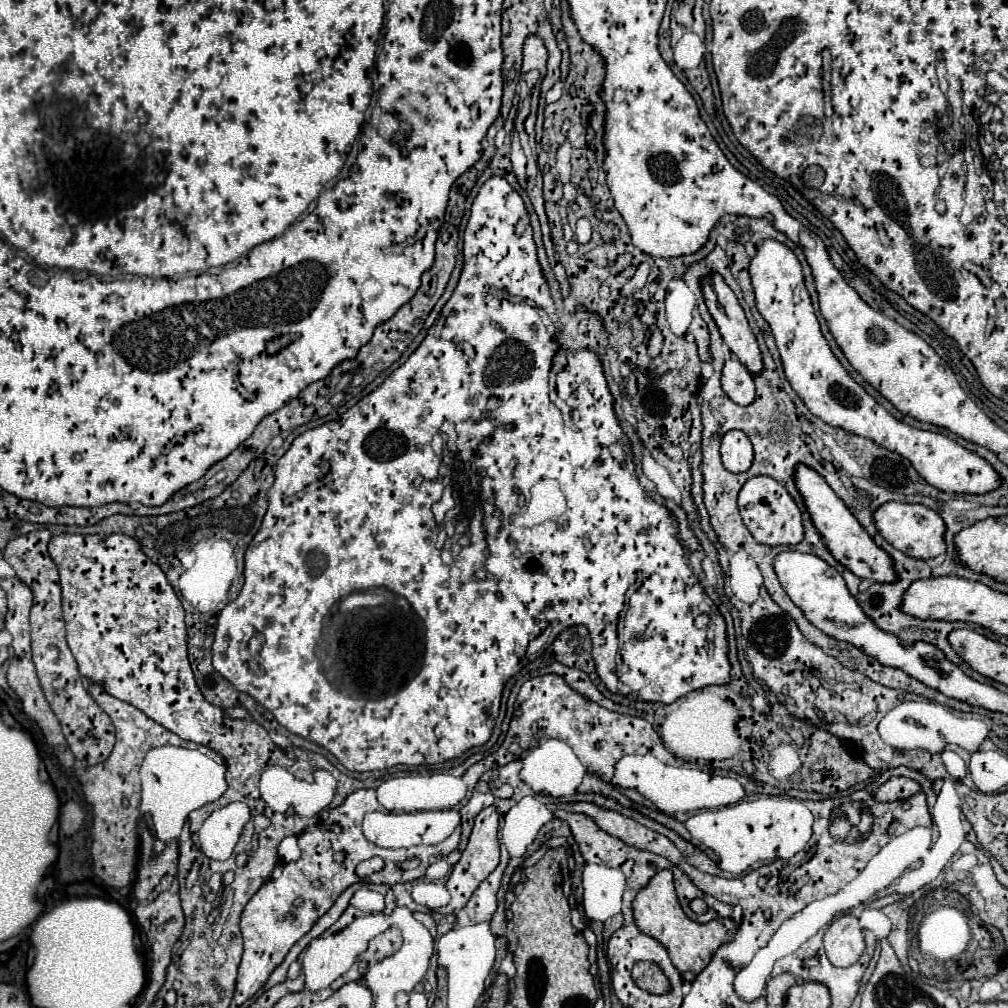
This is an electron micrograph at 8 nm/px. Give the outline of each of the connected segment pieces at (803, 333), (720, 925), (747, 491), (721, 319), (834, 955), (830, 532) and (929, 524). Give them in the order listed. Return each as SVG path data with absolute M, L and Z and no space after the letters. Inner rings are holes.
M763 240L749 264L749 276L755 290L755 306L771 326L785 376L811 414L829 426L837 426L851 434L869 438L875 444L901 454L913 464L923 480L927 480L927 484L943 492L985 494L999 486L999 474L981 456L965 450L939 432L919 430L899 422L847 374L821 334L811 296L803 282L801 264L793 250L777 240Z
M661 870L657 872L651 882L635 896L633 900L633 918L637 928L655 938L657 942L663 944L663 948L669 952L669 958L673 962L673 966L683 974L683 972L693 972L699 974L713 958L713 954L717 952L717 948L721 944L727 944L735 938L737 926L731 918L719 918L719 920L711 920L707 924L699 924L693 922L685 916L685 912L681 910L681 904L677 900L675 888L673 888L673 874L671 870Z
M769 476L749 478L739 492L737 504L739 504L739 512L741 512L745 526L749 528L749 532L753 534L757 542L767 544L767 546L779 546L779 544L795 546L803 540L801 512L797 504L793 502L793 498L787 494L787 490L777 480Z
M717 272L715 274L709 274L701 280L701 288L703 288L703 298L705 298L705 304L707 304L707 310L711 314L711 318L715 320L717 328L719 328L719 334L723 338L723 342L731 348L731 352L739 358L739 362L751 372L751 374L757 374L763 370L763 360L761 360L761 352L759 352L759 346L757 346L757 340L749 328L749 322L745 318L745 312L737 300L737 296L733 294L733 290L725 284L723 276L719 276Z
M851 914L839 916L831 922L825 932L825 952L833 966L847 968L859 960L863 954L863 930L859 928L859 920Z
M799 464L795 468L795 486L803 496L805 508L811 514L811 520L813 520L817 532L821 534L821 538L825 540L829 552L833 554L833 558L837 562L841 562L847 570L851 570L859 578L869 578L873 582L895 582L897 580L897 576L893 572L893 562L887 556L887 552L883 552L871 540L871 536L863 530L863 526L847 510L843 500L837 498L837 494L831 490L831 486L825 482L825 478L821 474L817 474L813 468L809 468L805 464Z
M885 502L875 510L875 526L879 534L897 550L915 558L933 558L947 550L945 546L945 524L939 514L923 504L903 504L903 502Z

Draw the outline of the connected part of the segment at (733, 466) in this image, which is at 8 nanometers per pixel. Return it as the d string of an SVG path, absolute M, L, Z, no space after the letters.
M731 430L721 438L721 460L729 472L747 472L753 464L753 446L741 430Z

